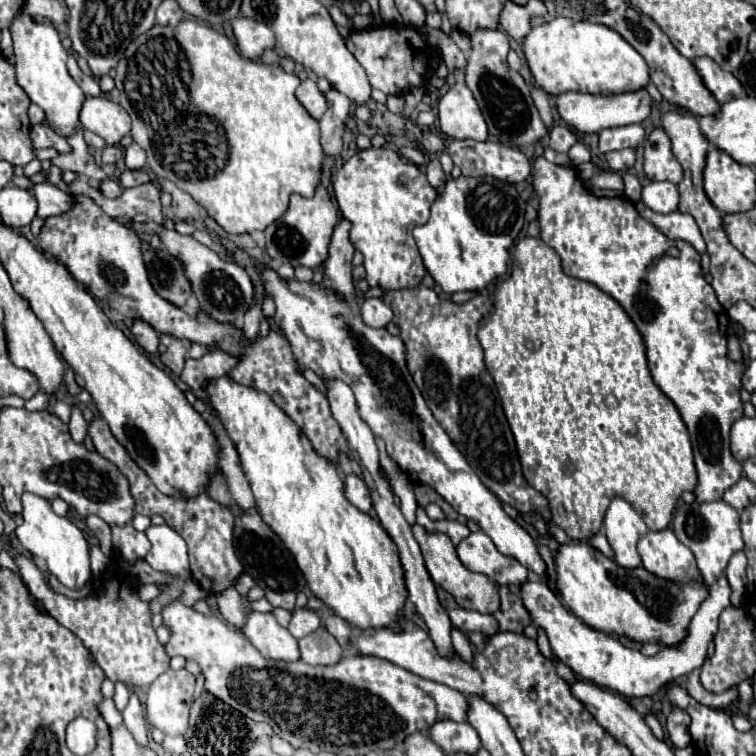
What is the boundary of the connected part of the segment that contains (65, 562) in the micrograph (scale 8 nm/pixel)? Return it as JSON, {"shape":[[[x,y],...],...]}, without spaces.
{"shape":[[[23,494],[23,524],[15,528],[15,534],[25,550],[33,556],[45,560],[47,570],[57,576],[57,580],[73,590],[83,588],[91,580],[91,562],[89,562],[89,544],[83,532],[69,522],[67,518],[57,516],[51,510],[49,500],[37,494]]]}

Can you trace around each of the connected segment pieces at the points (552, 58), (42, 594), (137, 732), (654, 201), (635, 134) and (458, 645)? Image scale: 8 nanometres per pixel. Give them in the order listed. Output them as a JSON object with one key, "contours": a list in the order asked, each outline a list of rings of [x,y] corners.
{"contours":[[[[555,18],[531,28],[523,40],[533,80],[549,96],[559,96],[569,90],[589,94],[619,94],[623,90],[639,90],[649,82],[649,70],[643,56],[613,28],[587,20]]],[[[17,556],[15,562],[21,570],[21,578],[27,584],[29,592],[45,604],[47,612],[59,624],[63,624],[77,638],[81,638],[83,646],[89,648],[95,662],[103,668],[109,680],[125,682],[127,686],[147,688],[159,674],[167,670],[167,652],[159,644],[155,630],[151,626],[149,604],[139,600],[139,596],[133,592],[133,584],[115,580],[97,598],[71,600],[71,598],[65,598],[63,594],[55,594],[47,586],[43,572],[33,564],[33,560],[25,556]]],[[[131,694],[127,708],[123,710],[123,722],[125,726],[133,732],[137,742],[143,742],[143,746],[149,744],[149,734],[147,734],[147,720],[143,714],[143,706],[137,698],[137,694]]],[[[651,182],[643,188],[643,202],[659,214],[669,214],[677,208],[679,194],[673,182]]],[[[627,124],[617,128],[607,128],[599,132],[599,150],[613,152],[621,148],[635,148],[645,138],[645,130],[641,124]]],[[[453,628],[453,630],[451,630],[451,640],[453,640],[453,648],[461,654],[461,658],[467,660],[467,662],[471,662],[473,652],[471,652],[471,644],[469,644],[467,636],[465,636],[461,630]]]]}

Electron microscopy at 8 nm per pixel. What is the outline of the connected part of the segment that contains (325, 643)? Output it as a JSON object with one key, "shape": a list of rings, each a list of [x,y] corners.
{"shape":[[[319,626],[313,634],[299,640],[301,660],[311,666],[331,666],[343,658],[343,648],[327,632],[325,626]]]}

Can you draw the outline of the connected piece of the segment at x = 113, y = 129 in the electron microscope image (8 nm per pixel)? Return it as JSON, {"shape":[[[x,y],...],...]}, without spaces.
{"shape":[[[105,96],[87,98],[79,122],[83,128],[99,134],[107,144],[119,144],[119,140],[131,130],[129,114],[121,104],[115,104]]]}

